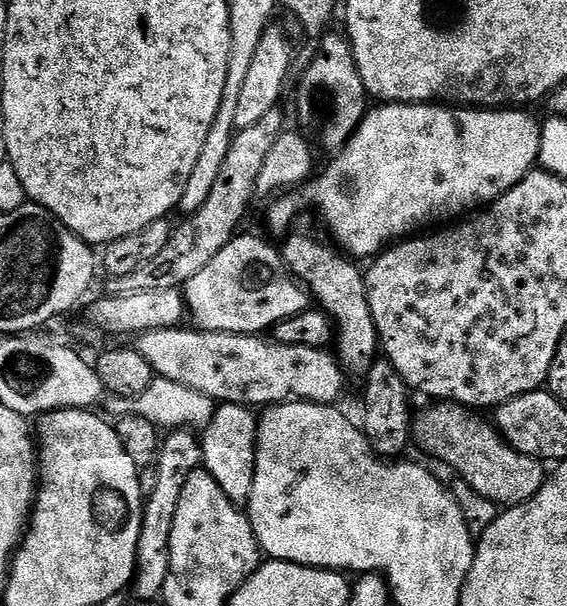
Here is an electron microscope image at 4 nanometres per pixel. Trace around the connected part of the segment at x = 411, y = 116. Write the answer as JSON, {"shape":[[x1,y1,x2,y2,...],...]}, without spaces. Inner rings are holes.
{"shape":[[383,103,375,108,372,108,368,112,363,122,360,123,359,130,351,136,343,149,338,152,336,157,339,158,323,174,320,172,314,179,308,180,305,188,302,190,302,192,304,191,304,199,309,204,316,205,319,208,319,213,323,216,324,223,327,224,328,230,326,229,326,232,333,238,334,244,355,259,360,259,359,257,367,257,366,259,374,258,392,243,414,234,416,230,426,230,423,229,426,225,431,225,434,221,441,220,446,213,451,217,455,217,451,219,459,219,464,215,470,214,472,211,482,210,484,207,490,205,492,201,497,200,505,191,512,189,516,183,524,178,525,174,531,172,538,162,542,126,538,120,535,121,527,114,530,112,523,109,444,107,439,103]]}

